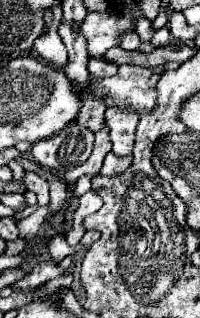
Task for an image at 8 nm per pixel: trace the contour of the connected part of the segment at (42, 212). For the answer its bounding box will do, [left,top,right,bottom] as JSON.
[18,205,52,239]

